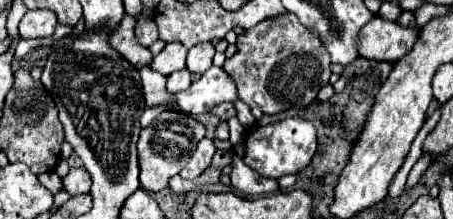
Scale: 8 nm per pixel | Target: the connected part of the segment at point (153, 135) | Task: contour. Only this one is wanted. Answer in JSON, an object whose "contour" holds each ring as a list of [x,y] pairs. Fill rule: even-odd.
{"contour":[[[163,112],[149,128],[141,130],[139,136],[139,182],[143,186],[143,190],[147,192],[159,192],[163,188],[167,188],[169,178],[175,176],[181,168],[185,168],[185,164],[191,158],[193,148],[197,146],[197,142],[205,136],[205,128],[203,124],[195,122],[193,118],[187,116],[179,116],[175,112]]]}

